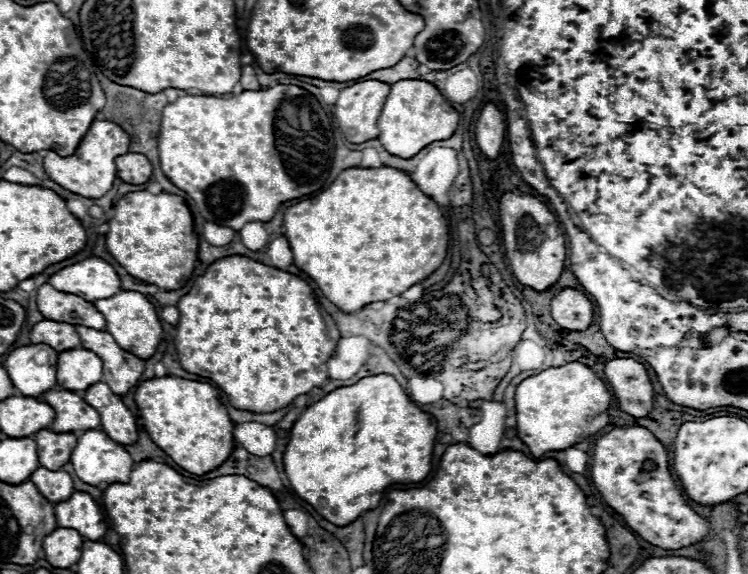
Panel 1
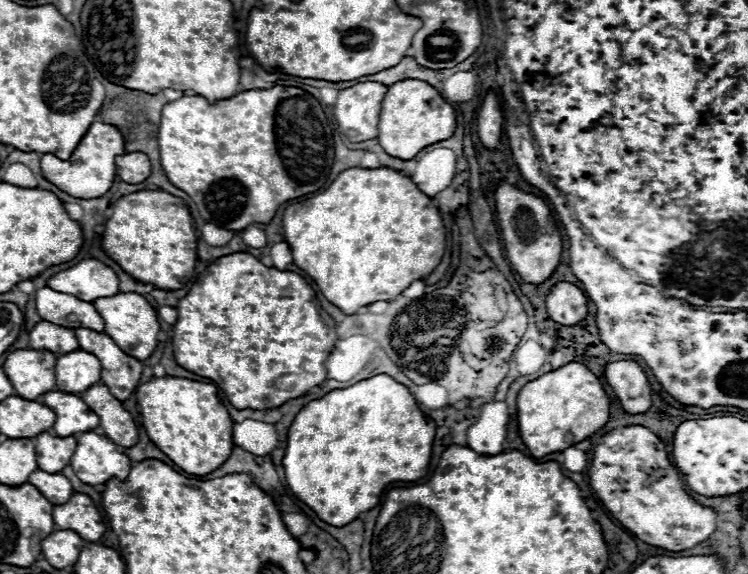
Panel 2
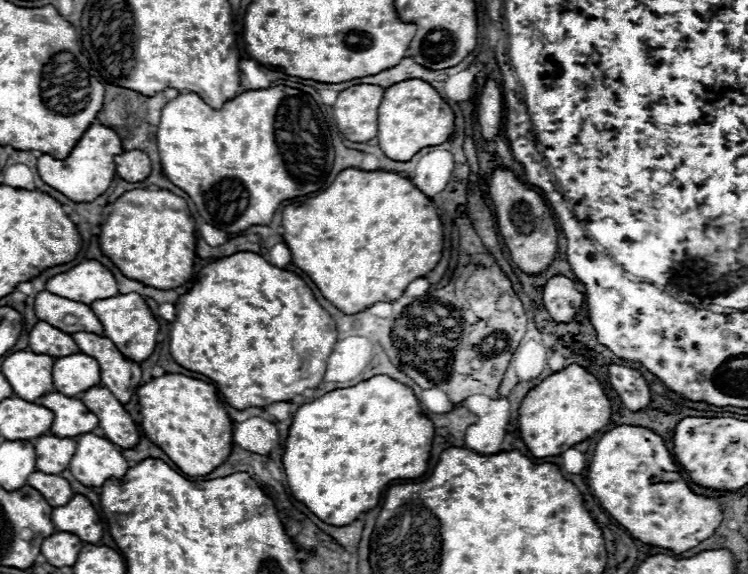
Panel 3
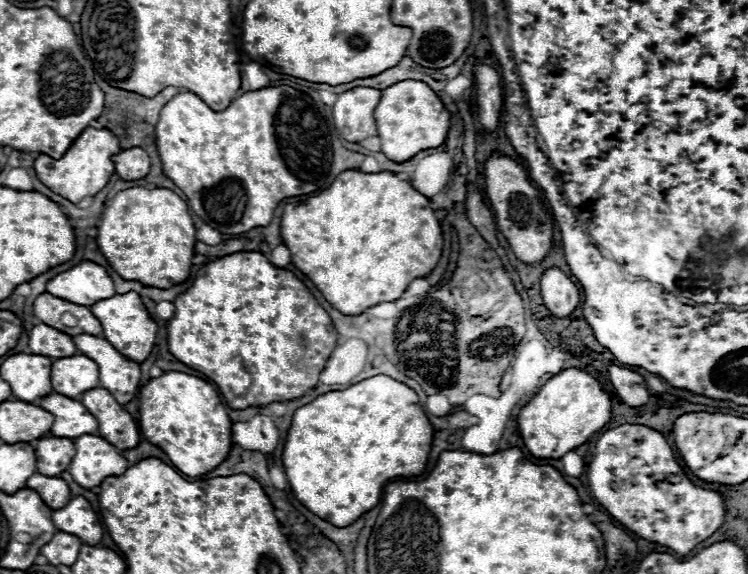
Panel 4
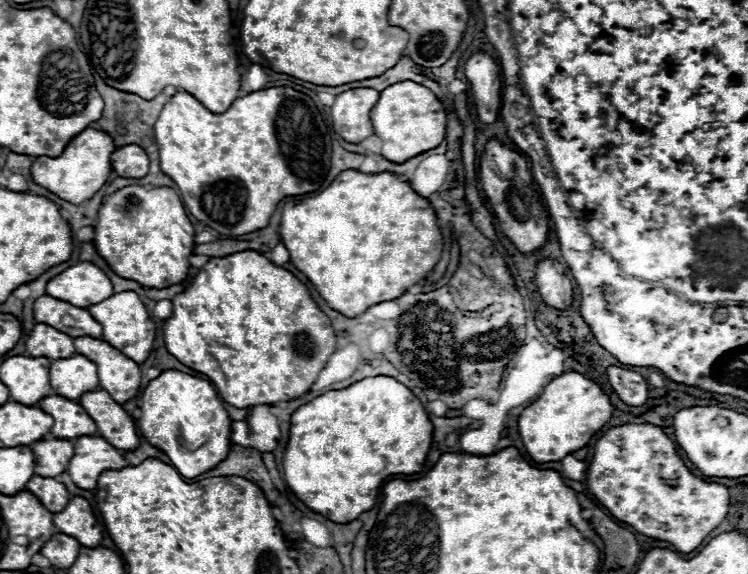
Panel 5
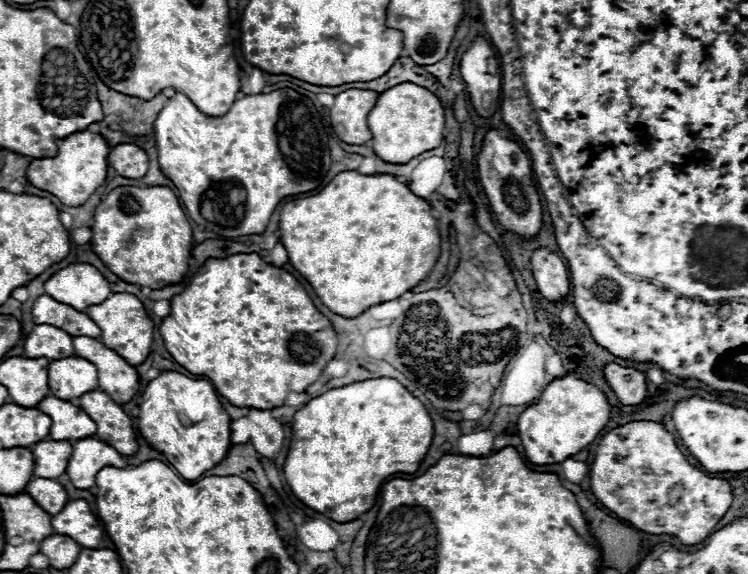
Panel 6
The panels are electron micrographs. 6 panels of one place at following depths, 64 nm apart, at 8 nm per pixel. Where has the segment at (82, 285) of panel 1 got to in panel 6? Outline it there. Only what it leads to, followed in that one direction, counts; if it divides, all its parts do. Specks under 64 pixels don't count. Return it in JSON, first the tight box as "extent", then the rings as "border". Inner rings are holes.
{"extent":[44,264,112,312],"border":[[[70,264],[46,280],[44,290],[54,300],[80,312],[92,304],[104,302],[112,294],[110,282],[92,264]]]}

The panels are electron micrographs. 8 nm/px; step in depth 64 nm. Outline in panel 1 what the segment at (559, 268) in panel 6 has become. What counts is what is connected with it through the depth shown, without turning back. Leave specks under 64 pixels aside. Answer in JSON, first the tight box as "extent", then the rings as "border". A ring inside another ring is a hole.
{"extent":[552,288,592,330],"border":[[[564,288],[552,300],[552,318],[568,330],[586,330],[592,324],[592,302],[578,290]]]}

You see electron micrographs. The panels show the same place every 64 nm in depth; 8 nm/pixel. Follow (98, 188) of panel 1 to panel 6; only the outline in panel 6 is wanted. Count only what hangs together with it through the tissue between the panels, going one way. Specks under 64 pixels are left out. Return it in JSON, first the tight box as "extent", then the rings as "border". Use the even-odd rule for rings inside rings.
{"extent":[26,130,110,206],"border":[[[90,130],[76,132],[60,142],[60,152],[54,158],[34,158],[26,170],[28,182],[40,190],[46,190],[60,198],[62,204],[66,206],[80,206],[84,204],[98,186],[106,180],[108,172],[108,154],[110,154],[110,144],[100,136]]]}

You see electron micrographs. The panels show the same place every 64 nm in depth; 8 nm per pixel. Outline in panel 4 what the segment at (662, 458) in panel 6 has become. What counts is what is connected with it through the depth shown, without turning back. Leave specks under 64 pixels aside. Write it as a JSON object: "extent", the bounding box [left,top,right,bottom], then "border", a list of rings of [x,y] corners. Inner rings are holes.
{"extent":[586,424,724,556],"border":[[[624,424],[604,432],[586,467],[586,478],[594,498],[614,520],[636,536],[668,546],[682,556],[712,536],[724,522],[722,496],[694,486],[676,462],[666,438],[648,426]]]}

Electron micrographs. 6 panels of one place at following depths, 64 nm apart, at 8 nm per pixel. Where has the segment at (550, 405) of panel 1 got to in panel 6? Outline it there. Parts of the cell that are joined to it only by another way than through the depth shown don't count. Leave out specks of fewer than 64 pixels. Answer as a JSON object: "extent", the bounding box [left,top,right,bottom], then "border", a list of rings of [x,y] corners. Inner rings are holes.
{"extent":[518,374,612,464],"border":[[[566,374],[562,378],[552,380],[540,400],[526,408],[518,418],[518,434],[522,438],[522,446],[526,452],[526,458],[532,464],[558,464],[566,460],[568,456],[580,452],[584,446],[588,446],[598,432],[608,424],[612,406],[608,404],[608,398],[604,392],[574,374]]]}

